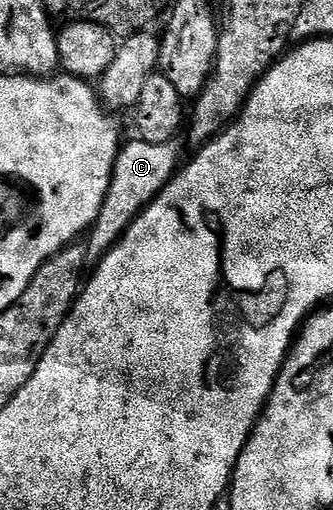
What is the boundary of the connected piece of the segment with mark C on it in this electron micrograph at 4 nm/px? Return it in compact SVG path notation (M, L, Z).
M140 140L126 141L117 154L117 159L113 165L113 175L111 184L107 188L107 196L103 200L103 208L99 208L99 216L87 231L87 249L90 259L100 260L112 248L113 245L127 232L127 228L149 207L152 202L159 197L161 189L173 179L173 175L179 169L181 158L180 141L174 140L167 144L147 144Z

